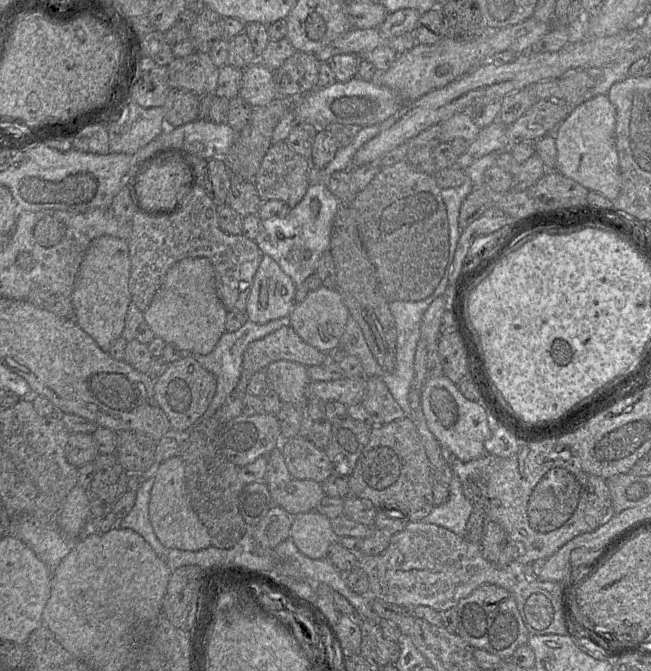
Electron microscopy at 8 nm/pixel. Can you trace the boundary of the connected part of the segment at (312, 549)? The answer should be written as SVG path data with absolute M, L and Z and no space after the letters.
M316 510L293 516L290 538L311 559L326 558L330 545L338 541L331 520Z

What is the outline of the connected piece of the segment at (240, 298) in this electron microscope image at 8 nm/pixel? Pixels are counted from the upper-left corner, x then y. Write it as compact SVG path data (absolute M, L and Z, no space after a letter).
M195 181L184 206L164 217L150 217L136 212L131 221L128 247L131 262L129 290L132 301L145 311L167 271L177 262L190 257L210 259L215 270L216 292L228 312L246 312L246 303L263 253L254 240L244 235L229 235L219 226L218 206L200 181Z

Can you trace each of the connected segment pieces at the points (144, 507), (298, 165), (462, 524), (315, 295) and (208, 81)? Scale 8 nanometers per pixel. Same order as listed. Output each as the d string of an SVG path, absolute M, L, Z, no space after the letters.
M152 476L140 486L136 491L136 500L132 510L118 521L117 526L130 528L140 534L155 553L166 562L169 549L165 548L158 540L149 520L149 501L153 483L154 477Z
M285 141L273 143L265 154L254 178L254 185L261 201L281 200L291 208L296 206L303 199L310 185L311 166L309 159L296 153Z
M453 475L450 483L448 500L439 506L434 506L430 514L421 521L435 524L463 536L473 505L464 496L459 478Z
M322 285L309 291L302 302L295 304L290 313L290 326L307 344L322 352L329 352L338 347L349 316L337 289L329 289Z
M195 51L190 55L175 58L167 66L169 85L172 89L183 89L198 96L214 95L217 87L219 68L211 60L210 54Z

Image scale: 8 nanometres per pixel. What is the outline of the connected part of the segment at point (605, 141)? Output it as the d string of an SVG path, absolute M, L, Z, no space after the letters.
M597 95L576 106L555 129L555 171L614 201L621 189L615 127L616 109L607 95Z

